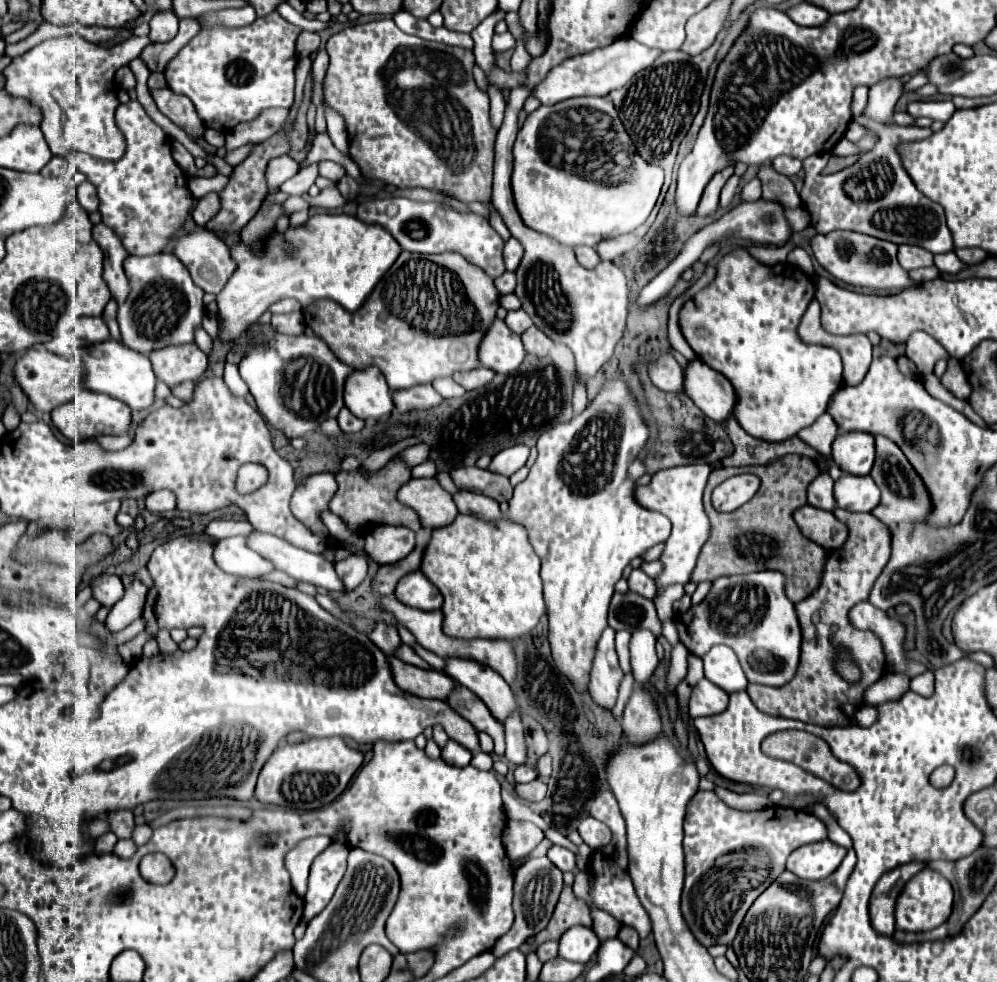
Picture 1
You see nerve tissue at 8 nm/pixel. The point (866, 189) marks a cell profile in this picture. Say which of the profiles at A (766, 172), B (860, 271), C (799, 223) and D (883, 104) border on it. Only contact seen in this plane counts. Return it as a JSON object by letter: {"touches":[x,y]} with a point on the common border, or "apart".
{"A":{"touches":[800,199]},"B":{"touches":[859,233]},"C":{"touches":[808,212]},"D":{"touches":[875,120]}}

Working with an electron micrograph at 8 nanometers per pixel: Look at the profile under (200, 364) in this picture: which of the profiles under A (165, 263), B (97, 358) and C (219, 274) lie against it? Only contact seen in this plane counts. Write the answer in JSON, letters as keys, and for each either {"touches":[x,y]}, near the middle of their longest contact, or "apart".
{"A":{"touches":[170,345]},"B":{"touches":[152,368]},"C":"apart"}

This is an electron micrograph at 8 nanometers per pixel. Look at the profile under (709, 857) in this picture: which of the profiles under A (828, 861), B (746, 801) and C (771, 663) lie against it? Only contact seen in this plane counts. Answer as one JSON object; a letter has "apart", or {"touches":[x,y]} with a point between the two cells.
{"A":{"touches":[800,847]},"B":{"touches":[735,808]},"C":"apart"}

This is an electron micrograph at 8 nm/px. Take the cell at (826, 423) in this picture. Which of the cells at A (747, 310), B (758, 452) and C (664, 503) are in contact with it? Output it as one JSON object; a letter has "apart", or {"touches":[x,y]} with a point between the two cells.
{"A":{"touches":[812,423]},"B":{"touches":[810,445]},"C":"apart"}

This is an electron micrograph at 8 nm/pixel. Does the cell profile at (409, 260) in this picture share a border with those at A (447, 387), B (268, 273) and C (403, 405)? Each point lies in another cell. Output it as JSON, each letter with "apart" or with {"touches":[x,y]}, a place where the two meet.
{"A":{"touches":[441,377]},"B":{"touches":[365,298]},"C":{"touches":[412,387]}}

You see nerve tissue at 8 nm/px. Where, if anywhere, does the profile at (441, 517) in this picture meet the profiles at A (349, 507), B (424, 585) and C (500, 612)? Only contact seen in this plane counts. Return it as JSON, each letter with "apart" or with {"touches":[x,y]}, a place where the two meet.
{"A":{"touches":[408,506]},"B":"apart","C":{"touches":[446,525]}}

